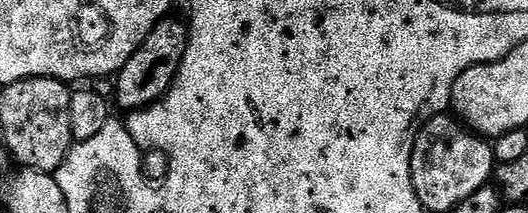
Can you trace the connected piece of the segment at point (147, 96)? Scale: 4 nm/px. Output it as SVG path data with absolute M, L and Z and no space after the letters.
M172 17L160 19L157 25L145 37L145 41L135 50L133 57L125 61L125 65L117 73L113 83L113 103L123 110L123 113L140 111L143 107L150 107L159 102L166 95L179 71L181 61L185 57L189 27L186 22L178 23Z

